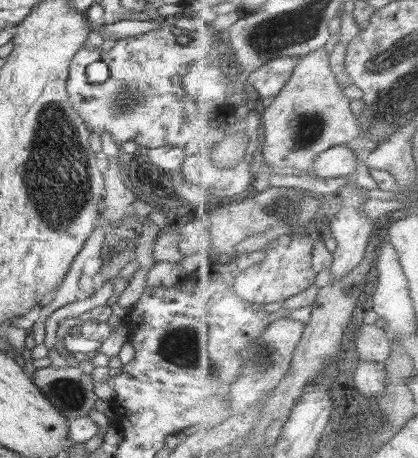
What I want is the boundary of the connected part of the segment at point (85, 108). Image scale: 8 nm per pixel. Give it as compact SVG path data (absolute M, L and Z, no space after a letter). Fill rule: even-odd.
M162 22L161 28L147 33L118 39L109 51L103 51L102 47L87 49L83 44L72 58L68 70L66 87L70 106L83 119L91 133L109 132L117 144L133 140L143 150L162 146L179 147L184 150L189 159L198 158L202 152L210 153L210 140L218 133L221 125L211 124L211 122L222 120L222 118L213 118L213 113L209 108L201 110L191 100L182 85L182 77L188 72L190 65L194 61L203 63L207 60L207 42L201 42L201 46L193 46L193 38L183 29L169 22ZM97 61L105 62L110 72L107 82L100 85L89 82L86 77L87 66Z

